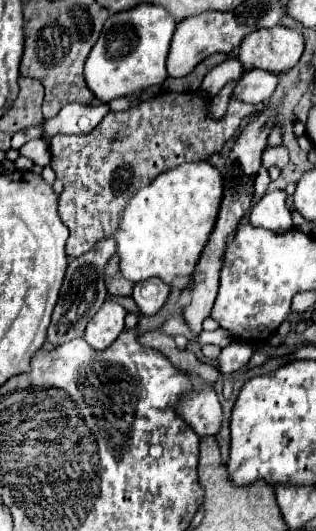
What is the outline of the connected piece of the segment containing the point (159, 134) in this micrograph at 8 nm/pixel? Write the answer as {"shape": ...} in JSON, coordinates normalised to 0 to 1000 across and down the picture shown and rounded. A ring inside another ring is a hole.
{"shape":[[[509,175],[389,213],[339,213],[282,254],[174,254],[155,266],[161,315],[206,348],[187,367],[187,405],[225,435],[212,454],[218,484],[250,484],[294,469],[307,454],[351,446],[383,397],[434,356],[579,303],[649,303],[693,288],[750,250],[763,228],[807,213],[807,198],[731,183],[718,213],[680,224],[668,220],[661,186],[585,183],[579,175]],[[351,254],[370,254],[370,266],[351,266]]]}

